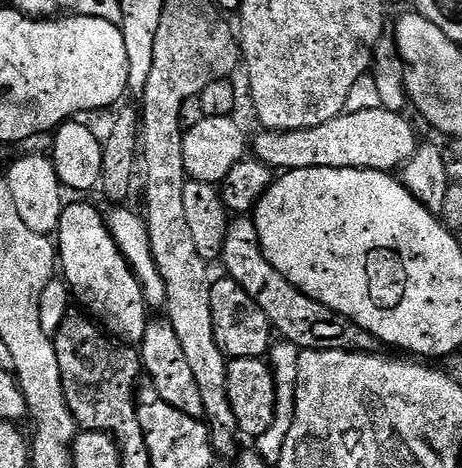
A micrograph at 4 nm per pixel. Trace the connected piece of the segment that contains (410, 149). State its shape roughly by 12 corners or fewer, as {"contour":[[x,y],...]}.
{"contour":[[401,112],[346,113],[315,129],[262,131],[275,171],[390,173],[416,148]]}

